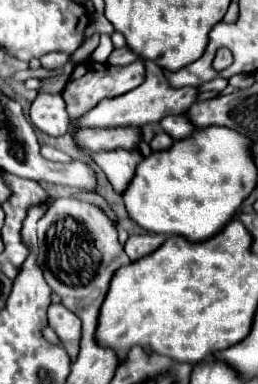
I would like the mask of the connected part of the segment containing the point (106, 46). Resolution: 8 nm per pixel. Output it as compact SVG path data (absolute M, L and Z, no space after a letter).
M106 34L101 35L101 44L99 44L91 55L94 62L106 63L107 56L113 52L113 43L111 37Z

